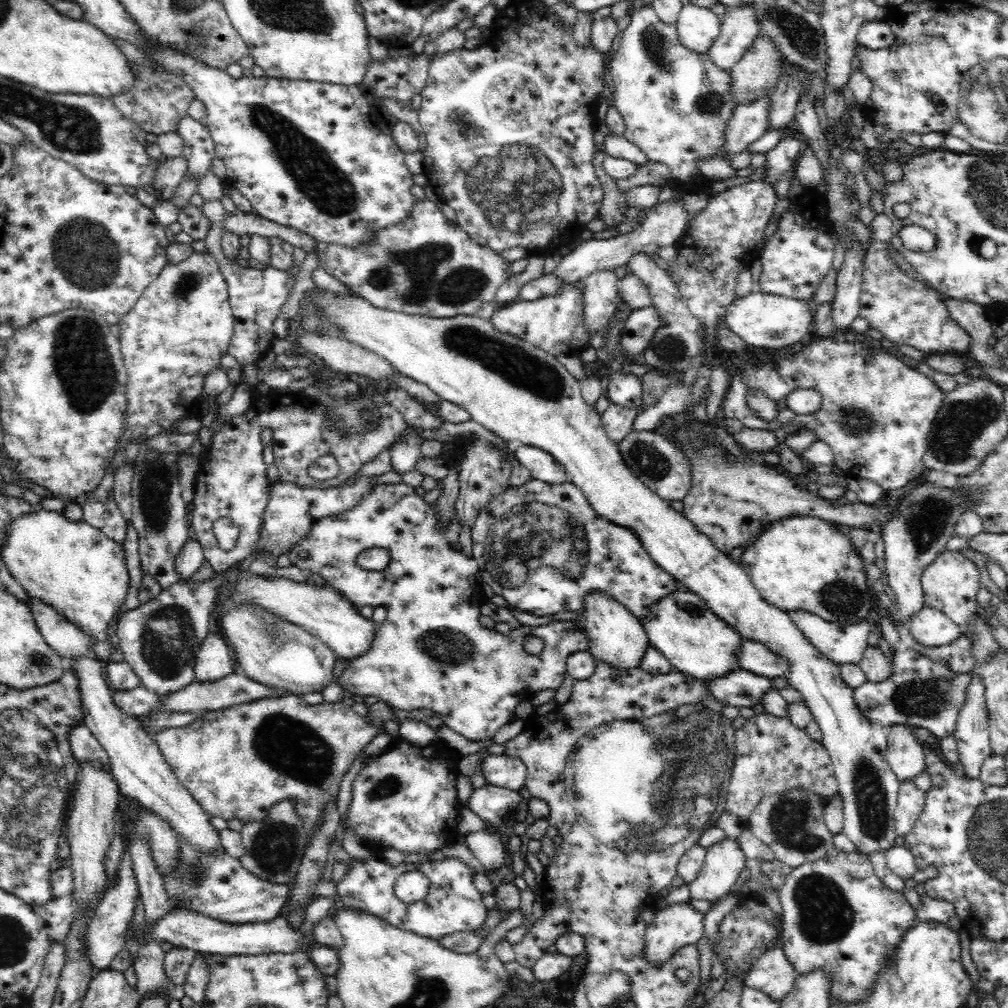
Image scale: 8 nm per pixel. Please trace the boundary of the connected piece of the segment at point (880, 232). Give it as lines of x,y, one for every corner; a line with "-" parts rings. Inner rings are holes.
877,214
872,223
873,231
864,254
862,280
860,281
859,316
866,318
870,332
890,340
892,344
905,344
924,354
953,351
960,354
971,338
964,329
956,326
941,300
944,295
935,294
922,281
908,279
886,257
885,242
891,240
891,220
884,214

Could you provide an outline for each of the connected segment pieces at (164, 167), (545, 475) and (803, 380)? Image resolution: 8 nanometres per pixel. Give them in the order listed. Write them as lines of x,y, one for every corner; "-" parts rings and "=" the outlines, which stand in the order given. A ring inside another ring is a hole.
183,154
167,158
164,163
160,164
156,168
154,182
152,182
158,200
170,200
182,182
182,178
186,176
186,172
188,172
188,159
=
519,444
514,445
513,449
518,465
530,472
531,479
548,485
564,485
569,482
564,467
556,462
551,454
=
812,338
806,341
804,352
791,361
786,359
776,363
770,361
756,366
746,366
737,370
736,375
730,377
729,388
722,402
724,417
736,418
745,428
752,430
774,430
781,424
794,423
800,430
816,430
820,440
824,440
833,451
834,466
842,469
845,476
864,478
880,484
888,496
910,486
919,476
928,471
924,467
923,457
927,452
928,438
934,420
940,413
945,402
945,393
932,378
914,368
906,359
896,357
890,353
880,353
875,359
864,364
863,350
856,341
854,344
837,341
830,338
-
749,389
758,389
766,393
768,399
776,405
776,418
764,422
757,417
757,413
748,405
746,394
-
794,389
816,390
822,396
820,408
812,414
800,416
790,408
786,402
790,392

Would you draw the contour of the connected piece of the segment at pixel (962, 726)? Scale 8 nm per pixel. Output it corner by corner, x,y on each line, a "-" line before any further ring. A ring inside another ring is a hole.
975,668
971,671
973,682
968,687
968,700
960,710
954,738
959,750
959,761
964,775
970,780
980,776
980,768
992,753
989,739
989,722
984,702
984,685
978,679

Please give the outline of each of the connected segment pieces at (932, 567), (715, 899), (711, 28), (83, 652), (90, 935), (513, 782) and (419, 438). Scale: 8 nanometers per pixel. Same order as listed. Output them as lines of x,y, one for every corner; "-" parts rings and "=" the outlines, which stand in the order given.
945,549
922,571
920,584
923,592
923,608
934,608
946,615
953,624
966,629
978,620
978,590
980,590
980,570
974,561
962,551
=
726,838
708,847
703,865
689,884
690,899
719,904
733,892
732,887
745,866
744,859
736,840
=
682,5
674,24
678,42
687,50
704,54
718,38
721,21
721,16
710,8
=
29,597
26,602
44,640
65,660
72,657
93,657
91,642
67,618
59,615
42,599
=
126,847
118,859
114,884
112,884
112,888
108,888
103,902
96,908
94,917
89,923
88,932
86,932
87,948
93,974
96,974
99,970
108,968
117,954
125,948
126,937
132,926
132,917
136,912
140,895
138,879
133,864
132,853
=
489,754
481,757
477,767
486,785
518,791
525,781
525,766
518,758
=
408,426
402,440
390,448
392,469
397,473
404,474
404,472
410,472
417,468
421,458
422,444
425,442
421,429
416,426

